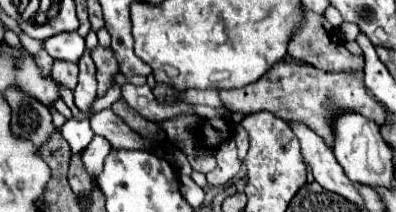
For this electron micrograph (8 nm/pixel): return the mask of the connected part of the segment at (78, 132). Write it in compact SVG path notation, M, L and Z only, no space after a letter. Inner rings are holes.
M90 117L79 121L74 118L68 119L60 129L64 139L69 143L72 154L78 153L87 147L94 137L90 126ZM81 137L81 142L78 142Z

